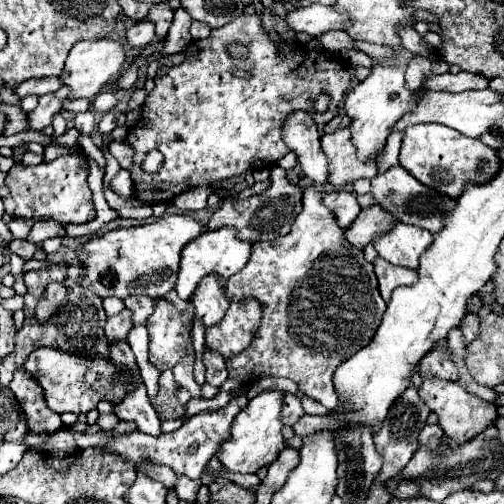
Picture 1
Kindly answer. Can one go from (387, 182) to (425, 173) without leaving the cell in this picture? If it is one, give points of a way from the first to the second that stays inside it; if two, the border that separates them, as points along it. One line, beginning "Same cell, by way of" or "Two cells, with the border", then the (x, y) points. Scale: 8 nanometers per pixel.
Two cells, with the border (399, 164), (420, 183), (448, 197), (457, 199)

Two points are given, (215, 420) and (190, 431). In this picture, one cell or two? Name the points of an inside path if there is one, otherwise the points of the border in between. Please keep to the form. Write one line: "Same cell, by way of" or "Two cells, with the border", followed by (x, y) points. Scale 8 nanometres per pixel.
Same cell, by way of (197, 422)

